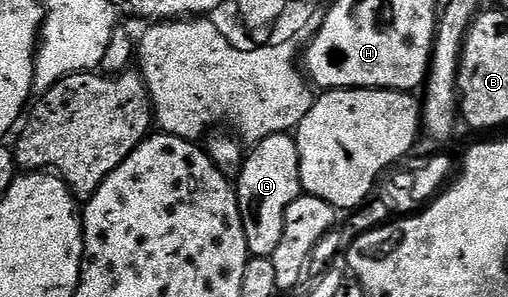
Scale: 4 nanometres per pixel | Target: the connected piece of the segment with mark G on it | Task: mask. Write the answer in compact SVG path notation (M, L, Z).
M281 132L258 141L249 151L241 161L242 173L236 179L238 209L251 257L269 258L276 246L280 246L280 234L284 234L284 214L288 206L292 206L294 199L303 195L298 142L293 135Z

